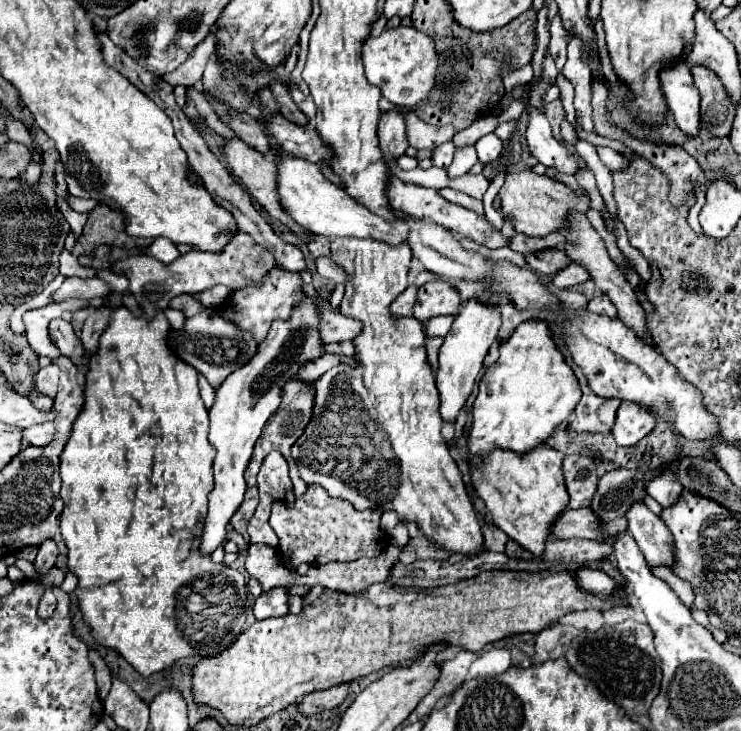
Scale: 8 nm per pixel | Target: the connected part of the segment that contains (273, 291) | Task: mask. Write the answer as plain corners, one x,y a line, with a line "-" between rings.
275,267
261,279
259,287
247,285
247,287
243,287
239,291
229,293
229,297
225,299
223,309
219,311
219,315
225,321
237,325
239,329
251,333
257,343
263,343
271,323
277,321
277,319
289,319
293,309
305,299
305,293
303,293
301,285
303,285
303,279
299,277
299,273
289,273
285,269

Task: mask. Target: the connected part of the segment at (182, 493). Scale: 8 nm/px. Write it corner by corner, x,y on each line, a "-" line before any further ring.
121,305
111,311
109,325
99,337
99,347
89,359
89,369
85,377
85,389
83,389
83,407
73,423
73,433
61,453
61,497
65,501
65,509
61,513
61,535
65,539
65,545
69,549
67,553
67,567
73,571
79,579
79,585
75,589
79,597
79,607
83,611
85,621
93,629
93,637
103,647
111,647
113,651
121,653
141,675
151,675
157,671
163,671
171,667
177,659
189,657
189,655
205,655
213,657
223,651
223,647
229,647
233,643
233,637
237,637
243,631
245,625
245,607
247,607
247,587
245,579
239,575
235,579
229,577
227,565
215,565
209,557
199,557
195,549
201,527
207,515
207,495
213,489
213,457
215,447
209,443
209,415
203,405
203,399
199,395
197,387
197,371
183,359
175,355
175,351
169,347
169,335
171,335
171,323
165,317
167,309
157,311
151,319
143,315
131,315
131,311

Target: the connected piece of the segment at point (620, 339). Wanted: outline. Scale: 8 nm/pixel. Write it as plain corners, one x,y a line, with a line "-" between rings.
589,311
569,315
565,321
565,341
575,363
585,371
593,393
641,403
643,407
657,411
665,421
673,421
685,439
709,441
721,435
717,417
705,409
699,391
681,379
677,369
659,351
655,351
653,345
629,331
621,319
609,319

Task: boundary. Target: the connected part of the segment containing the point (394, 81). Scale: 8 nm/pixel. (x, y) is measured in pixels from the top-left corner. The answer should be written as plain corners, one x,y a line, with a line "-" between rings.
399,25
395,29
385,29
381,35
369,35
363,41
363,65
369,83
379,85
381,95
401,107
415,107
423,99
427,99
429,89
435,85
437,71
437,53
433,39
417,31
413,25

